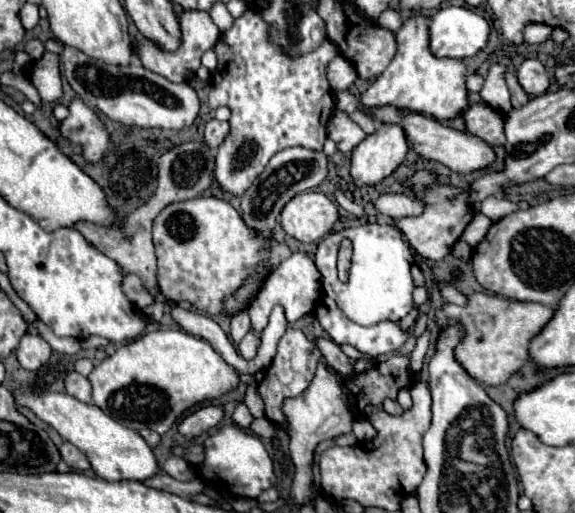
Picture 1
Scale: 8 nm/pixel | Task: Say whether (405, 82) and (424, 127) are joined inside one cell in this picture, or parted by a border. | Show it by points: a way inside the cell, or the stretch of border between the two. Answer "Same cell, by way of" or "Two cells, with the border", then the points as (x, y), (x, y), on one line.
Two cells, with the border (371, 110), (375, 107), (395, 106), (404, 112), (417, 111), (417, 113), (422, 113), (444, 122)

